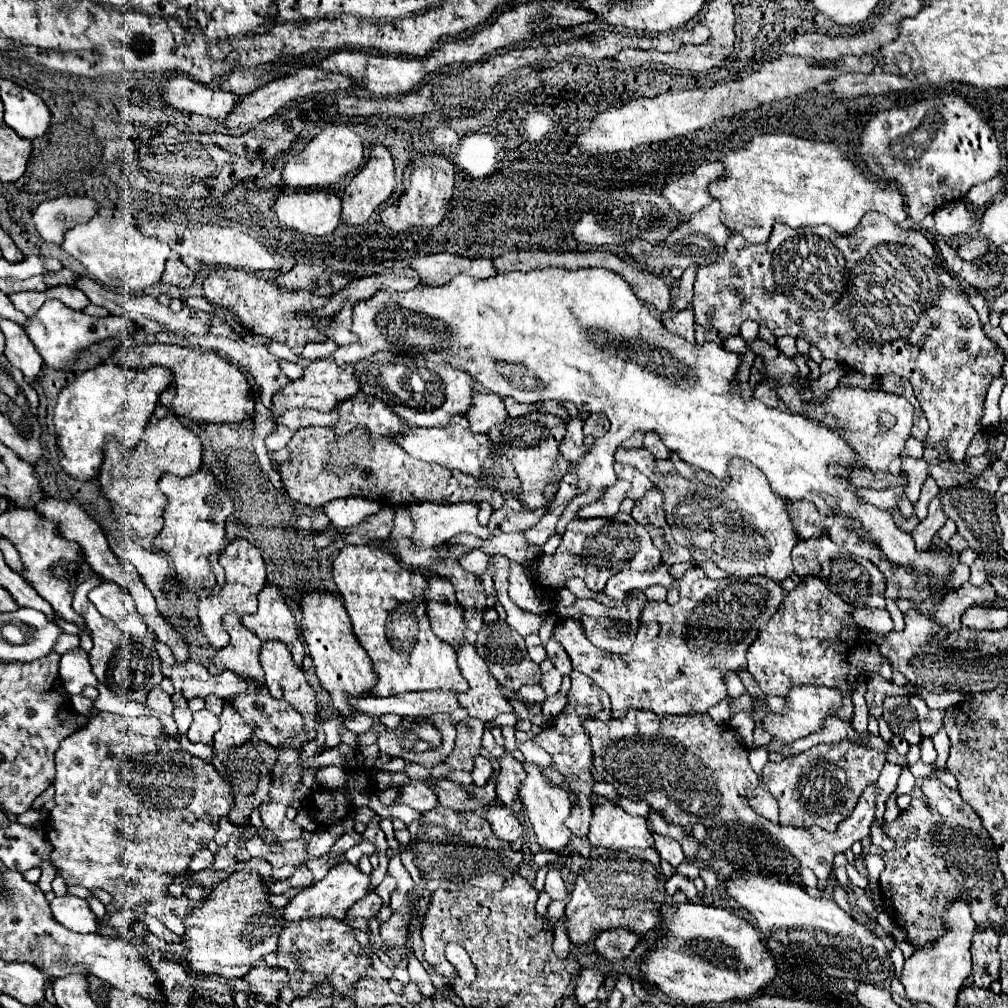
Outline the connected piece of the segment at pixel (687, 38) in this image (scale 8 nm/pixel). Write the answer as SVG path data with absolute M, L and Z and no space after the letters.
M698 22L693 29L684 33L683 44L701 45L707 42L710 37L709 29Z

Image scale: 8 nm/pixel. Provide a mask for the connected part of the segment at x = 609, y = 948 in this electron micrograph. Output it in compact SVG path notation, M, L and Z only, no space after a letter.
M613 928L607 932L601 932L595 938L595 950L603 956L607 956L609 960L617 960L617 958L627 958L631 954L631 948L637 946L639 942L639 934L631 932L627 928Z

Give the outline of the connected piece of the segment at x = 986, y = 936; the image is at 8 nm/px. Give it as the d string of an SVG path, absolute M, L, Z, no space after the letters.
M985 928L975 932L973 946L971 946L973 972L969 974L967 984L989 988L989 984L999 978L1001 962L999 962L997 944L999 944L999 938L995 928Z

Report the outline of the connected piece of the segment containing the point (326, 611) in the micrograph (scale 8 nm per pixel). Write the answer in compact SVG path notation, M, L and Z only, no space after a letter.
M309 592L303 596L303 636L309 646L309 654L315 662L315 672L321 680L321 686L331 694L333 706L343 714L351 716L353 708L349 706L351 696L369 696L375 688L375 670L371 658L367 658L365 648L351 634L351 618L343 608L343 602L331 592Z

